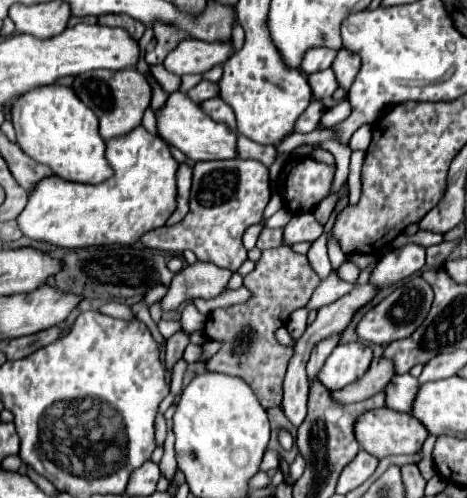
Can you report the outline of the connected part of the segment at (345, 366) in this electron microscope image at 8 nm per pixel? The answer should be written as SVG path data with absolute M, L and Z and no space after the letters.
M354 341L338 345L326 359L322 371L318 373L318 379L330 391L342 389L360 379L360 375L368 371L372 359L374 359L372 349L366 343Z

